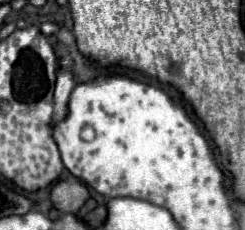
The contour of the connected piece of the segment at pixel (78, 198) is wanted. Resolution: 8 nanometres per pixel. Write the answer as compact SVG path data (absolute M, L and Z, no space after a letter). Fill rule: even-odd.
M63 180L51 188L49 198L59 212L75 214L85 204L85 200L89 198L89 190L83 184L77 184L77 182L71 184L71 182Z

